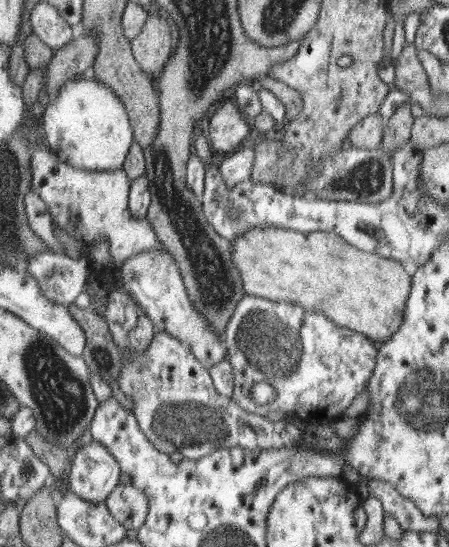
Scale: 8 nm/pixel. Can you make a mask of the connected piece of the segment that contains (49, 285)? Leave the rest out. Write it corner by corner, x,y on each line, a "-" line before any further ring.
38,253
30,255
25,270
36,277
48,300
70,306
83,292
91,275
92,260
85,257
75,261
64,254

